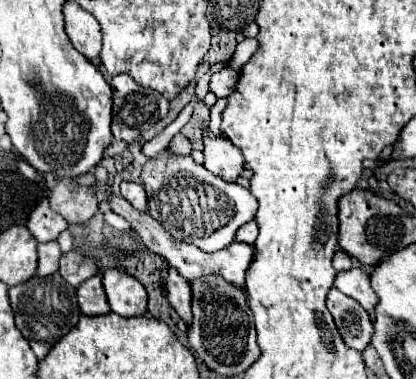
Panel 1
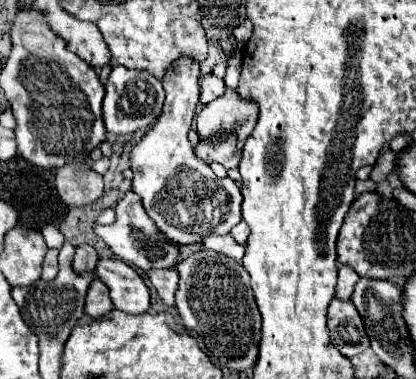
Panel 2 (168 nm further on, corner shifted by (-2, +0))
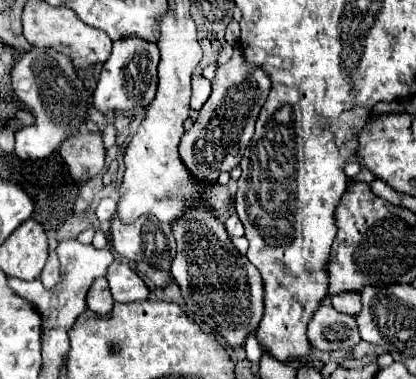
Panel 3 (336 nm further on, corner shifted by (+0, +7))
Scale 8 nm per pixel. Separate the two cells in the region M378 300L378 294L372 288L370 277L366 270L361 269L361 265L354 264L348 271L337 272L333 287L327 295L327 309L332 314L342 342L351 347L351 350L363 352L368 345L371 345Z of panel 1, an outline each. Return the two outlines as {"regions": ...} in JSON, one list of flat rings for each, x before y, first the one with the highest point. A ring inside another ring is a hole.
{"regions":[[[354,264,348,271,337,272,333,287,355,299,363,310,366,310,372,322,375,322,375,309,378,305,378,294,374,292,370,277,361,265]],[[331,287,326,303,342,342,351,350,366,350,371,345,374,333,373,322,366,310,336,287]]]}

